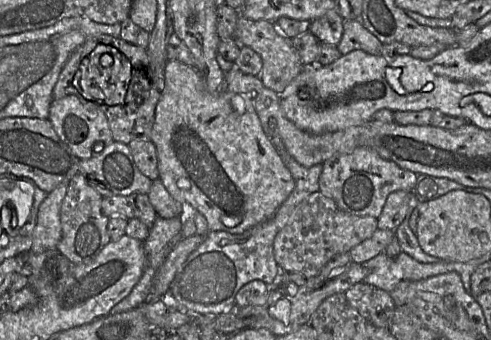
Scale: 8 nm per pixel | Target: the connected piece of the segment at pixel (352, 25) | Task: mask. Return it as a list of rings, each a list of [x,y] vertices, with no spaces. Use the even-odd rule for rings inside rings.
[[[360,19],[344,20],[343,34],[337,48],[341,55],[353,50],[362,50],[371,55],[380,55],[383,44],[369,32]]]

